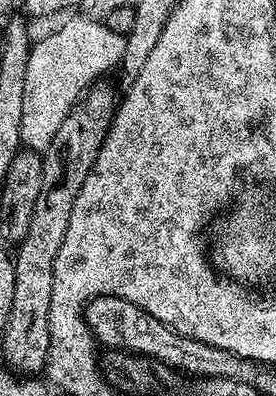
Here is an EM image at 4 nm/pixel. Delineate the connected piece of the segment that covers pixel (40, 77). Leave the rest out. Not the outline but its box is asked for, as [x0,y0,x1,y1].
[21,17,122,153]

